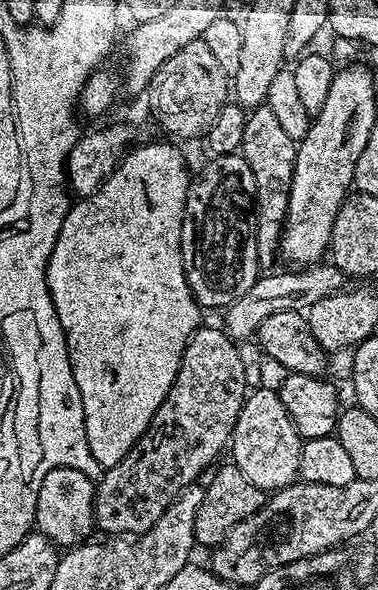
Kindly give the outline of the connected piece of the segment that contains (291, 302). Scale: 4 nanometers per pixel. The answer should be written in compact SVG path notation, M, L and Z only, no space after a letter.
M318 263L300 269L291 269L289 273L277 272L258 276L251 290L244 292L232 304L226 306L223 313L225 316L223 328L230 338L236 341L243 341L247 338L250 340L268 316L278 311L306 312L317 301L341 292L347 285L345 274L340 273L332 263Z

